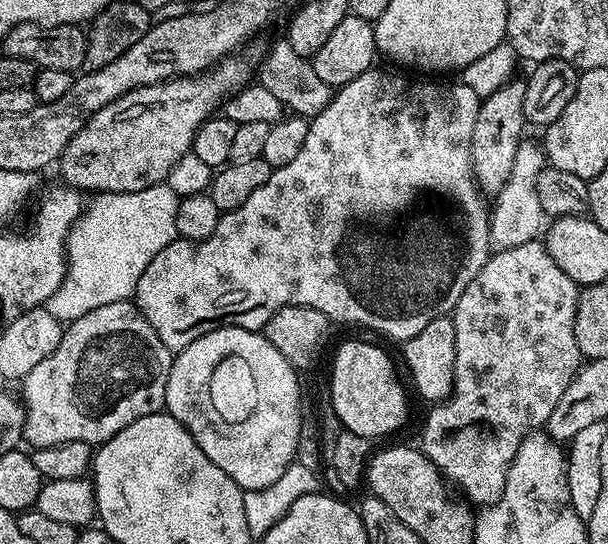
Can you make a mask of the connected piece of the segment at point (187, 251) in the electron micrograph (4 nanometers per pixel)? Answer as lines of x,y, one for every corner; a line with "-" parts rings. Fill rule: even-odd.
379,69
367,71
362,73
362,77
354,77
354,81
350,81
345,87
339,88
333,94
332,100
326,105
326,109
322,109
322,113
318,113
310,120
306,141
302,145
302,150
294,156
294,161
290,161
290,165
282,165
275,168
272,176
266,181
266,185
262,185
262,189
254,189
254,193
250,193
249,199
242,201
242,205
238,205
238,209
223,212
218,225
214,229
214,233
210,233
210,237
205,239
181,239
178,237
170,245
166,245
166,249
162,249
162,253
158,253
158,257
154,257
154,261
150,261
150,265
146,265
146,273
142,273
142,277
138,277
134,302
139,307
140,312
146,317
148,324
154,329
154,333
158,333
162,345
166,345
169,351
173,353
180,351
186,345
190,345
190,341
194,341
198,337
202,337
219,327
241,327
247,331
259,332
266,325
266,321
270,321
270,317
274,317
274,313
278,313
278,309
289,307
290,305
306,305
310,309
318,309
322,313
326,313
326,317
330,321
336,322
337,319
340,323
357,323
360,327
369,327
370,330
377,331
378,334
385,335
388,339
397,339
397,341
403,341
414,337
418,333
422,333
422,329
426,329
426,325
430,325
430,321
434,321
443,315
448,315
456,308
458,297
462,297
466,285
470,285
470,281
474,281
478,269
482,269
485,259
490,254
487,226
468,227
472,223
472,218
479,213
479,203
480,199
482,200
477,180
474,178
474,168
472,165
472,130
474,129
474,121
478,121
478,109
482,99
481,96
474,93
474,89
470,89
470,85
466,85
462,81
439,83
436,80
439,78
436,77
416,77
420,79
411,79
408,76
411,74
405,73
403,70
392,70
396,71
379,71

